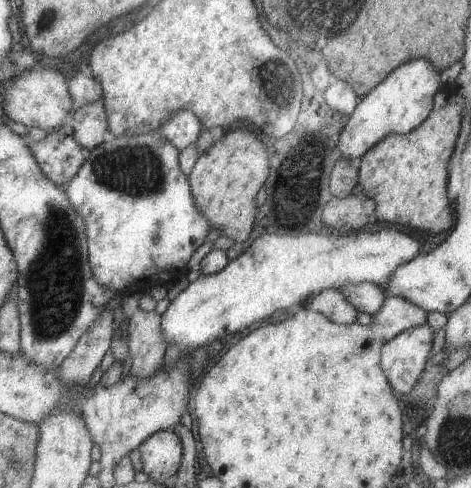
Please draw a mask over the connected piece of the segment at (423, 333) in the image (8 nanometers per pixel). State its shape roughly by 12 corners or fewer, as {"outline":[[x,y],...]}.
{"outline":[[425,323],[381,345],[381,370],[396,394],[411,393],[430,356]]}

